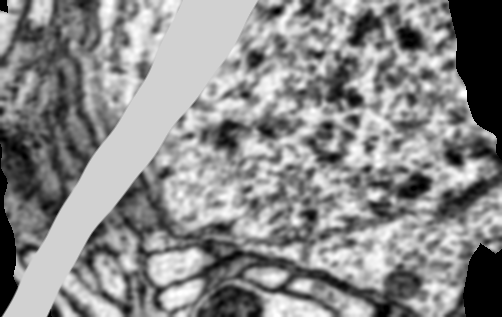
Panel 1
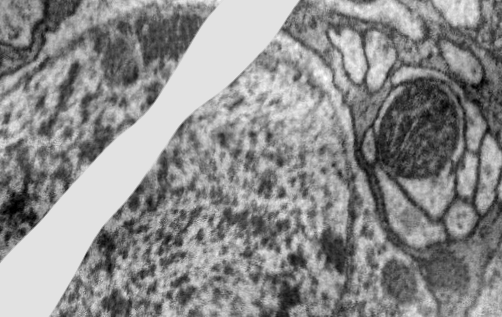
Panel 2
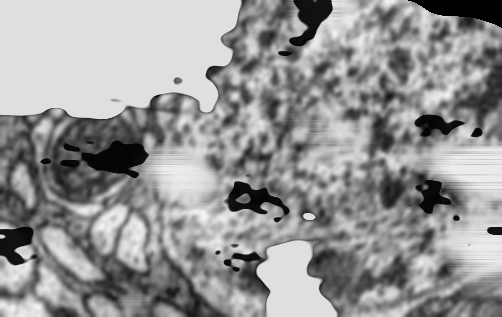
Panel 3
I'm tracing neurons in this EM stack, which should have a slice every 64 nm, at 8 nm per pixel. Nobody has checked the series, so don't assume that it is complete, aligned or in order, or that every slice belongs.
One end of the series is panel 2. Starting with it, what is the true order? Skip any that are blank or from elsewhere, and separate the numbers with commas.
2, 3, 1

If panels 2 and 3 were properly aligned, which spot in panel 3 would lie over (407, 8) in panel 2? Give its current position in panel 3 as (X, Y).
(65, 271)

